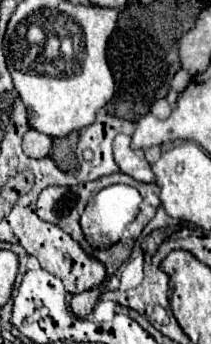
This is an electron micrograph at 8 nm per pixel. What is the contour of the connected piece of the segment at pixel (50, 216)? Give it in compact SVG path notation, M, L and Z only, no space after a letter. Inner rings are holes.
M116 173L116 175L102 177L98 181L82 183L76 187L48 187L38 197L38 211L36 213L42 221L54 223L60 229L64 229L66 233L72 233L72 229L76 229L76 221L80 221L80 215L82 215L84 207L88 205L88 201L100 189L104 189L112 183L134 185L144 197L156 197L158 195L158 187L154 183L150 183L150 185L136 183L132 177L128 177L124 173ZM150 191L156 195L148 195Z

